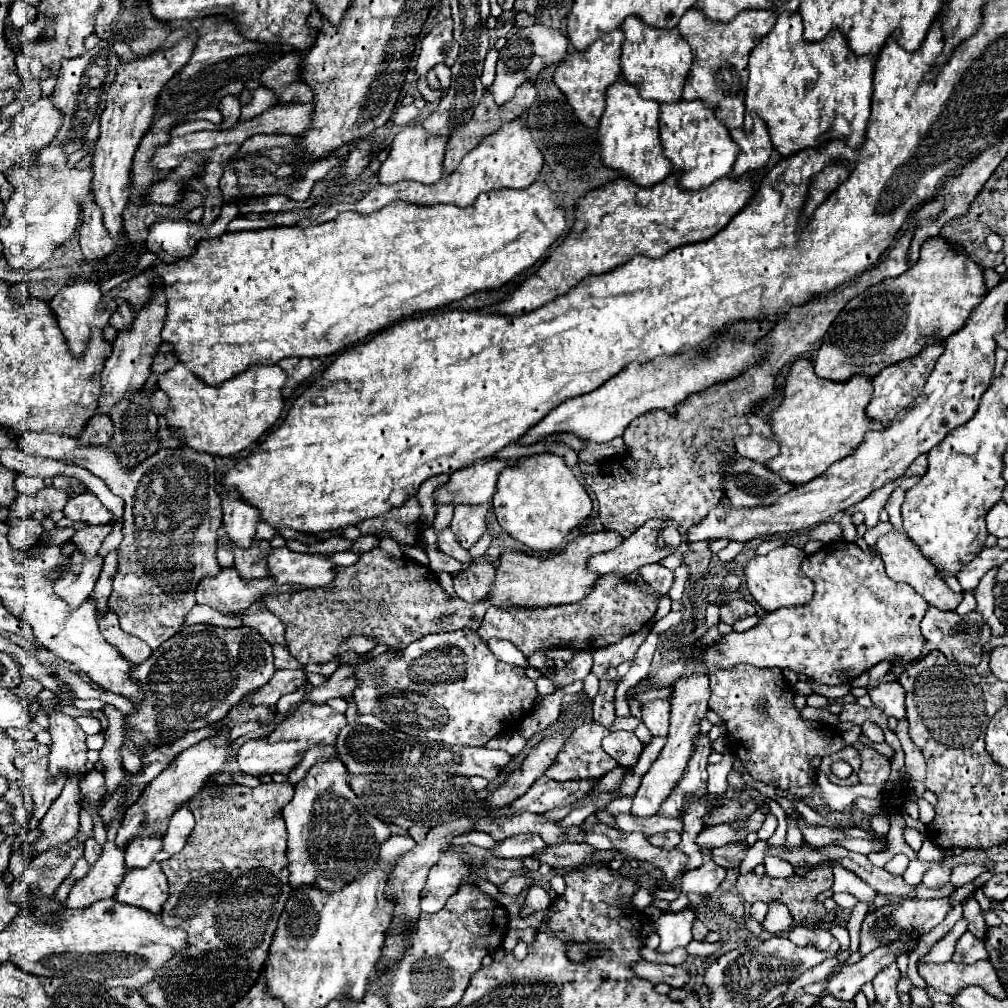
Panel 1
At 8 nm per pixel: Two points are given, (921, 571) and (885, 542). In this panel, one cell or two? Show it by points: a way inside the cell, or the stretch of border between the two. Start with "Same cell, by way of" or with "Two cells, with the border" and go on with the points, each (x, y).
Same cell, by way of (899, 563)

